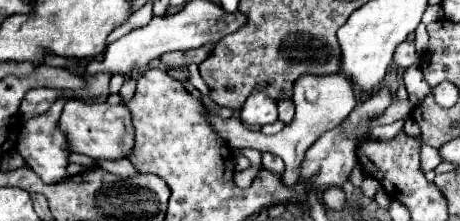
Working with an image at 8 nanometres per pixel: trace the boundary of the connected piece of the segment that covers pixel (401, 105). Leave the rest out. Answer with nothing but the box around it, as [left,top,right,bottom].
[370,101,414,129]

